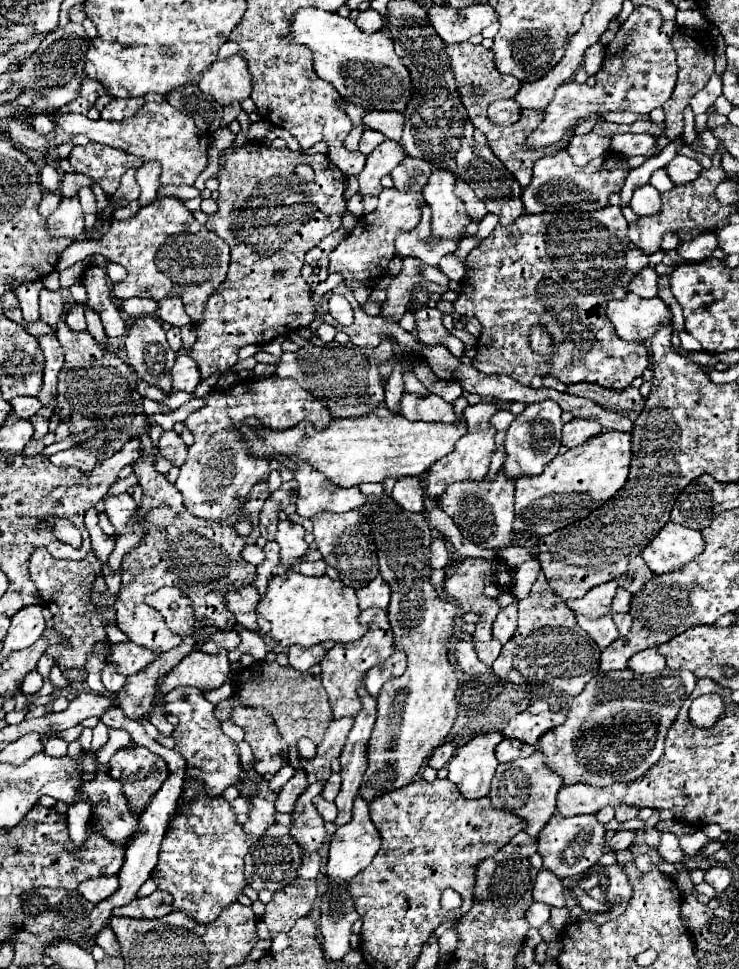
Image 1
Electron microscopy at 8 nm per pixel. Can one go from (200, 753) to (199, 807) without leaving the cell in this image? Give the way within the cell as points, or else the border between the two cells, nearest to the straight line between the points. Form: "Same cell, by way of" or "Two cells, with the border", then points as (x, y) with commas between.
Two cells, with the border (186, 779), (201, 780), (203, 784), (203, 789), (208, 793), (208, 796), (222, 797)

